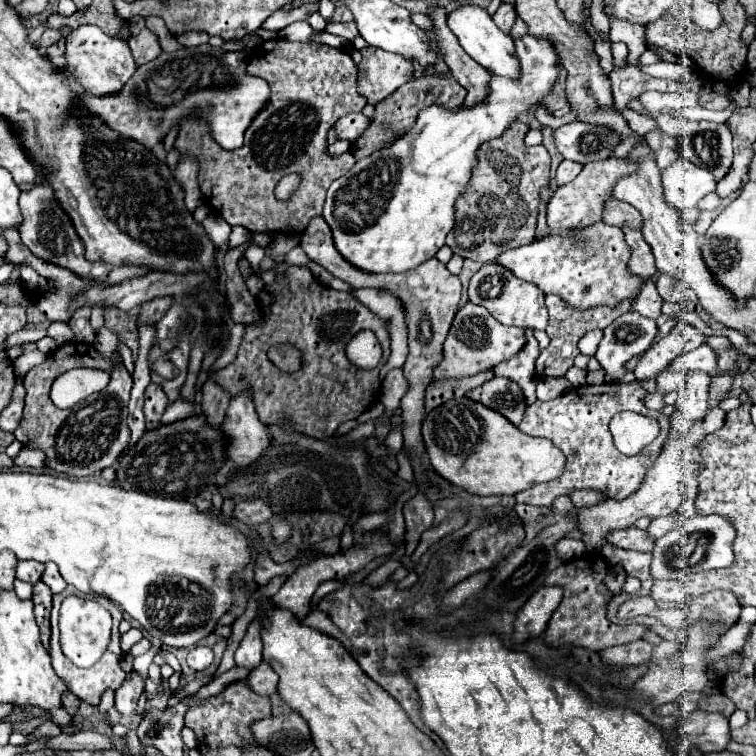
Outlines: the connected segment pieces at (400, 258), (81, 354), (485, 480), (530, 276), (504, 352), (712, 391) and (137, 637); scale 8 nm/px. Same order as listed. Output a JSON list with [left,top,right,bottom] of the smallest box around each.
[[324,35,560,273],[14,343,132,477],[422,397,566,495],[496,221,644,309],[434,303,524,379],[708,371,734,411],[121,628,143,654]]

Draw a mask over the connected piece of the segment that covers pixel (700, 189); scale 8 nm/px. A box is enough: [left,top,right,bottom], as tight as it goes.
[662,159,716,213]

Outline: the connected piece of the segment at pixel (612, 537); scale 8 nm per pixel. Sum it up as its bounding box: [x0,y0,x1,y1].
[608,527,656,553]

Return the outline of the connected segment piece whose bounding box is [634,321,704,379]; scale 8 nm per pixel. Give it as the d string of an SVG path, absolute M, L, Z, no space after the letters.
M680 321L666 337L656 341L640 359L640 363L634 369L636 379L652 379L660 371L666 369L676 357L680 357L686 351L696 349L704 343L704 337L698 329L694 329L688 321Z

